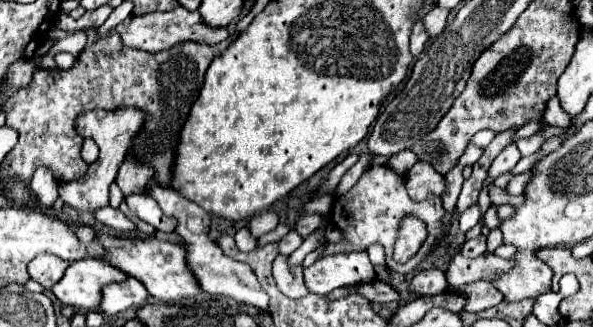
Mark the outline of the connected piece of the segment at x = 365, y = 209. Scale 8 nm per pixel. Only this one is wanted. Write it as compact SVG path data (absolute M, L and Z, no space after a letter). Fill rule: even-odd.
M370 166L364 172L364 176L358 180L358 184L354 184L346 194L334 196L330 216L332 216L334 226L342 232L342 240L340 242L328 242L322 256L338 254L338 252L362 252L370 244L380 244L386 250L386 264L390 266L390 270L400 272L400 274L410 274L418 264L422 264L428 258L428 254L434 250L436 240L440 238L442 230L444 230L444 236L448 234L448 228L444 228L446 210L442 206L442 200L440 198L428 198L424 202L412 202L408 192L406 192L406 178L396 174L388 166ZM406 210L414 210L414 214L418 214L424 222L428 222L430 238L426 238L426 246L422 246L422 250L418 250L418 254L410 262L396 264L392 258L394 238L398 236L398 218L402 218L402 214L406 214Z

